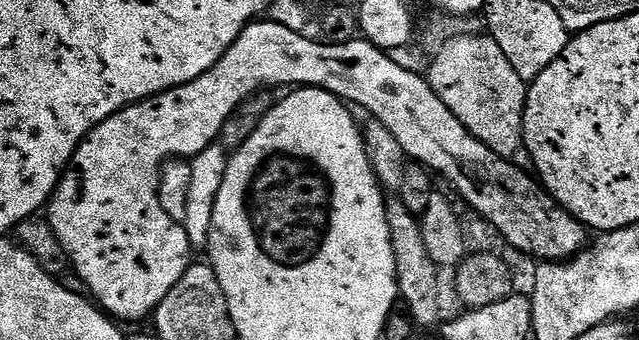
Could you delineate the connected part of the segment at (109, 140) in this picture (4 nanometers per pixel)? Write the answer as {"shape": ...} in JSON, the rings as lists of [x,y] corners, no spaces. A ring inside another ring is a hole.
{"shape":[[[255,19],[247,25],[245,31],[232,43],[232,47],[228,47],[228,51],[224,51],[222,58],[213,65],[208,71],[204,71],[204,75],[200,75],[196,79],[192,79],[192,83],[181,85],[175,89],[169,89],[163,93],[157,93],[155,97],[149,97],[143,101],[136,102],[135,105],[126,105],[119,113],[112,115],[108,119],[104,119],[104,123],[96,126],[91,133],[82,140],[80,147],[74,152],[74,158],[70,160],[66,167],[66,172],[62,174],[58,185],[54,189],[54,194],[50,196],[48,202],[48,220],[52,231],[56,231],[56,239],[60,239],[60,243],[64,247],[64,251],[70,260],[70,269],[73,276],[81,279],[85,292],[111,318],[122,321],[142,321],[151,316],[154,310],[158,308],[168,295],[168,291],[172,291],[172,287],[176,287],[176,283],[180,283],[180,279],[184,279],[184,275],[190,270],[192,264],[192,250],[190,240],[186,234],[186,226],[180,221],[174,221],[171,215],[160,205],[160,195],[158,188],[160,187],[160,179],[162,175],[162,165],[166,161],[174,158],[193,159],[196,155],[200,155],[208,148],[209,145],[215,144],[222,136],[222,128],[224,123],[228,123],[228,115],[232,115],[232,111],[236,111],[236,107],[240,107],[240,103],[244,103],[248,98],[254,96],[255,93],[263,91],[277,90],[277,85],[290,85],[286,87],[313,87],[323,89],[332,95],[336,95],[342,101],[349,103],[351,106],[363,109],[373,120],[384,123],[384,127],[388,127],[388,131],[392,131],[392,136],[398,140],[400,147],[404,147],[407,158],[411,162],[425,165],[427,169],[433,171],[439,178],[443,177],[508,244],[514,249],[519,249],[522,253],[527,253],[530,257],[539,257],[537,260],[542,263],[557,263],[560,261],[568,261],[578,253],[582,252],[587,244],[586,236],[588,230],[568,211],[564,211],[564,207],[560,207],[550,197],[550,192],[543,187],[529,172],[525,173],[518,165],[513,165],[515,162],[508,157],[501,157],[496,151],[489,149],[480,139],[476,139],[476,135],[472,135],[468,131],[468,127],[464,127],[464,123],[460,123],[460,119],[456,119],[456,115],[452,115],[452,111],[448,111],[448,107],[444,107],[444,99],[440,99],[440,95],[436,95],[436,91],[432,91],[429,80],[425,76],[422,77],[418,73],[413,73],[410,69],[405,69],[398,61],[393,61],[391,54],[384,49],[378,49],[376,46],[365,39],[355,39],[350,42],[329,44],[325,40],[318,39],[313,41],[312,38],[306,37],[305,32],[289,30],[288,27],[281,26],[269,19]]]}

